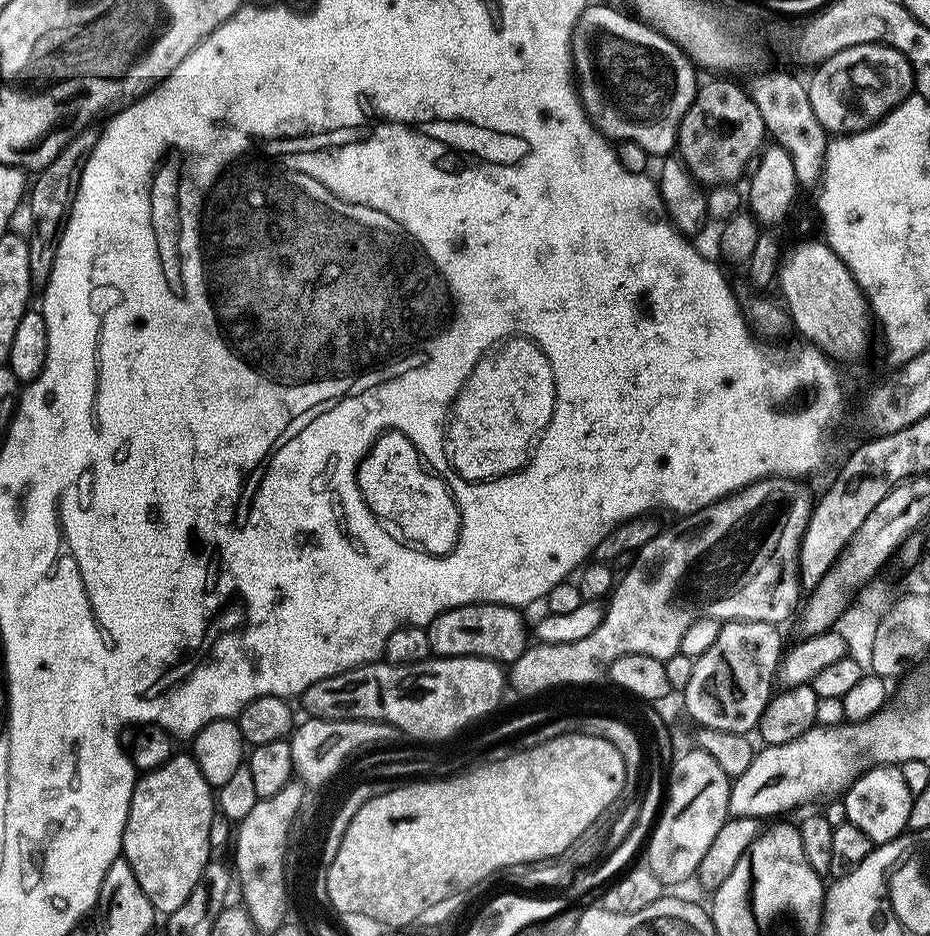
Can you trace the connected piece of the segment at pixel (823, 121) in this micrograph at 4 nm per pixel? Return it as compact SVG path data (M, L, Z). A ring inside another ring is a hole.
M889 44L850 46L831 56L813 72L816 73L813 74L812 80L807 81L810 106L814 106L818 122L832 134L851 134L859 132L862 128L871 127L914 92L912 64L897 48L892 48Z

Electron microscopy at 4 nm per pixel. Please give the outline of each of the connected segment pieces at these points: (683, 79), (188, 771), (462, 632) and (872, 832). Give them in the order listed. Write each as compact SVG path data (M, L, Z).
M592 2L578 18L572 55L580 99L592 123L609 140L638 142L653 157L664 158L677 147L680 123L696 97L697 69L685 52L655 32L651 23L632 16Z
M173 755L160 768L153 768L137 779L124 827L122 856L130 862L130 870L134 870L134 878L138 878L138 886L142 886L142 894L150 898L157 913L171 914L178 910L178 906L182 906L182 902L186 902L201 883L204 867L210 863L208 839L213 815L214 789L206 782L191 755Z
M467 604L438 614L427 625L433 653L437 657L477 656L494 660L501 665L511 665L513 660L530 647L530 632L524 629L521 613L506 604Z
M872 766L849 786L848 793L843 793L847 823L858 826L862 834L871 838L873 845L888 846L908 828L913 795L899 766Z

